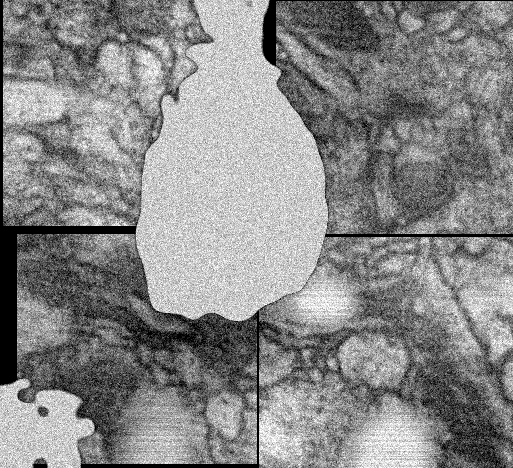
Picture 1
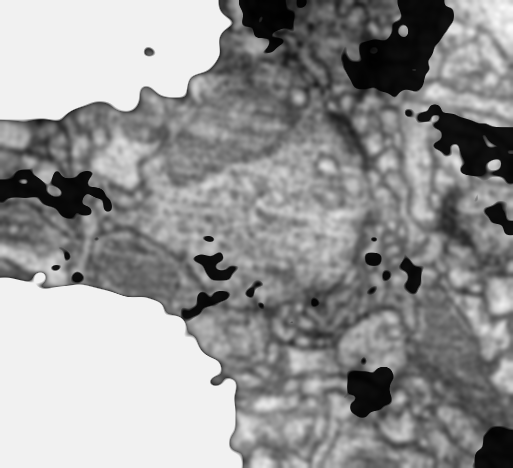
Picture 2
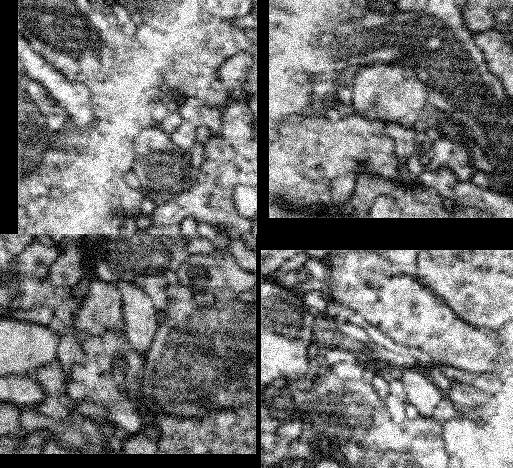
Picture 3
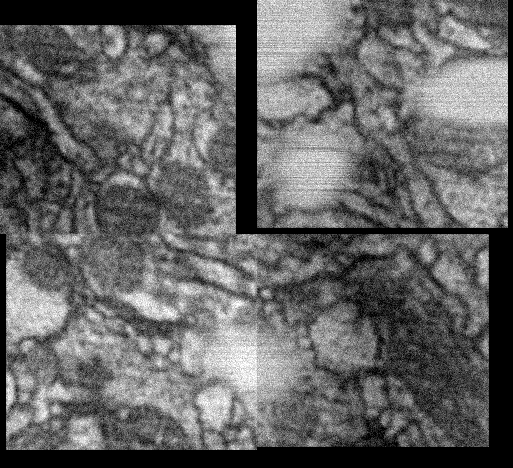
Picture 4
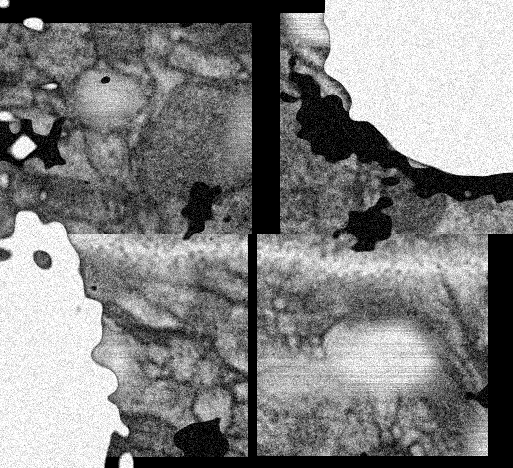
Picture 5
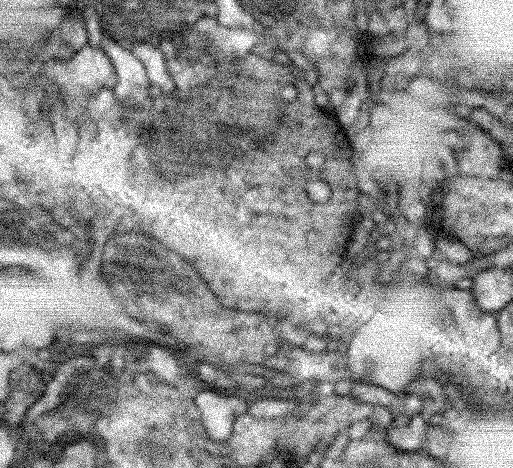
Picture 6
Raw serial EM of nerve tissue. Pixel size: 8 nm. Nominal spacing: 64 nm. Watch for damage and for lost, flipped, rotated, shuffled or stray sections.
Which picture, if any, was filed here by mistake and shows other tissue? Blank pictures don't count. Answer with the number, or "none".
none

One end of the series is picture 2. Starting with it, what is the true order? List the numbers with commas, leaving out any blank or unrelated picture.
2, 6, 3, 1, 5, 4

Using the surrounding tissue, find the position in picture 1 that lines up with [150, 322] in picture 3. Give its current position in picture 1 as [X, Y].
[158, 82]

